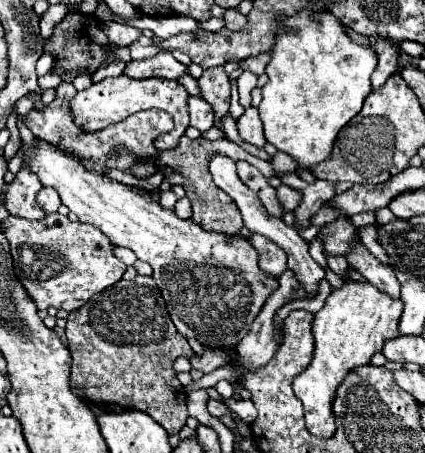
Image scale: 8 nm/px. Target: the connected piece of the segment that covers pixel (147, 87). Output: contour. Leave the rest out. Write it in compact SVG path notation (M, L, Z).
M120 74L116 78L104 78L96 84L92 84L90 88L86 88L82 92L76 92L76 96L70 100L72 118L78 124L78 128L82 128L84 132L96 132L96 130L108 128L110 124L122 122L124 118L128 118L128 116L132 116L140 110L148 110L148 108L158 108L158 110L168 112L174 118L174 124L176 124L170 134L158 136L154 140L156 152L176 148L180 136L188 128L188 92L176 80L164 80L164 78L134 80L134 78L128 78L128 76Z

